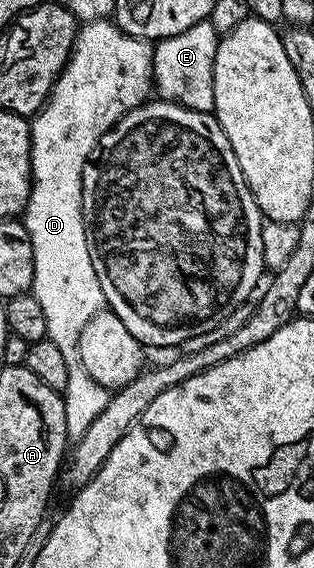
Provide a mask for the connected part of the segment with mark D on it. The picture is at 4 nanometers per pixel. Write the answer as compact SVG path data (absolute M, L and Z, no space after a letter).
M91 20L83 23L78 29L78 37L74 39L74 49L70 52L70 60L66 69L58 76L50 99L30 124L30 197L26 203L24 223L32 238L32 254L34 255L34 286L32 294L40 302L44 310L44 318L48 318L46 335L49 340L60 346L60 354L64 354L64 362L68 362L68 386L64 393L66 402L66 434L67 437L83 436L96 422L96 418L108 406L111 393L91 378L78 363L78 339L84 326L93 316L103 311L106 299L100 290L100 278L96 278L96 270L92 270L92 258L88 250L86 227L82 217L82 171L94 153L94 147L100 142L102 135L112 128L120 117L147 103L154 86L154 44L130 36L117 24L110 20Z

